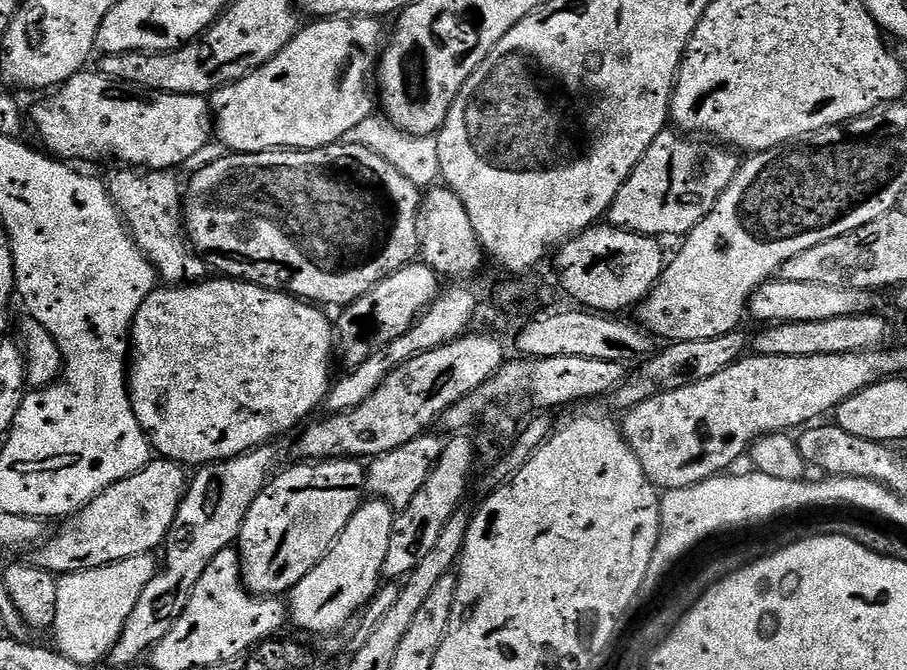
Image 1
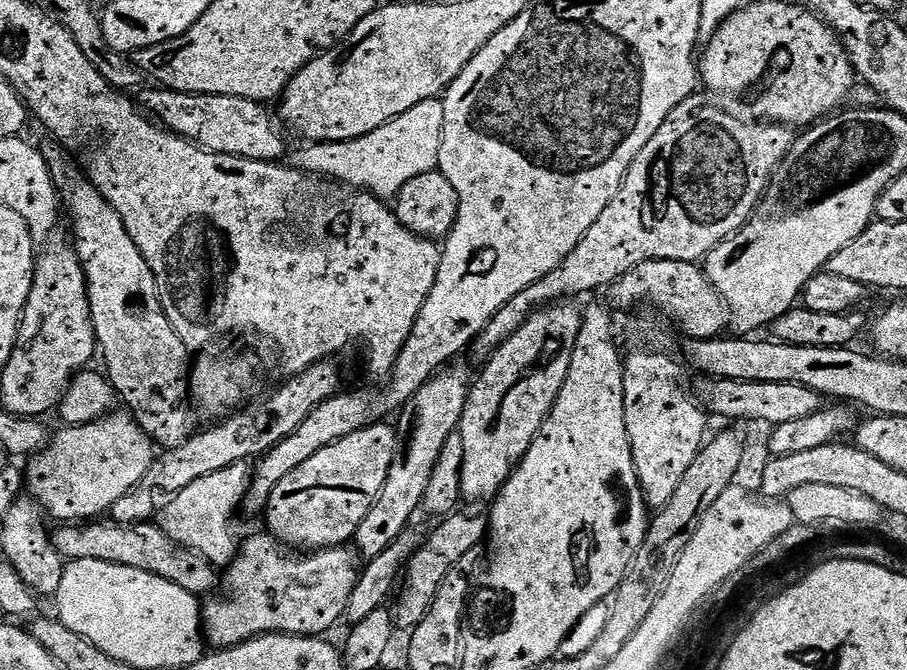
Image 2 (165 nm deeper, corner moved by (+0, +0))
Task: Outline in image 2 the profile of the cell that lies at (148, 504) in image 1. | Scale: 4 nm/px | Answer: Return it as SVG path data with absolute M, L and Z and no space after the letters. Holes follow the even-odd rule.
M247 463L243 464L235 464L234 466L230 466L226 470L218 470L214 474L206 474L206 478L198 478L198 482L190 482L190 486L186 486L184 490L182 490L178 495L175 496L171 500L171 502L158 513L158 525L159 528L164 531L164 533L170 537L174 542L178 542L182 547L189 548L190 550L194 550L200 556L206 557L211 563L213 568L217 570L223 570L228 567L229 564L232 563L232 560L236 557L238 551L238 536L236 540L236 507L239 504L243 505L245 503L246 497L248 495L248 486L250 483L250 468Z

